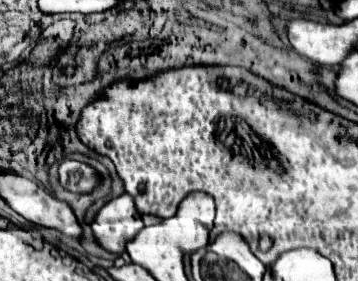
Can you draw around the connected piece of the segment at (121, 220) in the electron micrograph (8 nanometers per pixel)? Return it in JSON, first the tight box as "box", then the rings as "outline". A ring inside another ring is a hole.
{"box":[90,194,142,254],"outline":[[[128,194],[104,204],[90,224],[98,246],[112,254],[122,254],[126,244],[142,230],[142,226],[142,218],[134,210],[134,200]]]}

